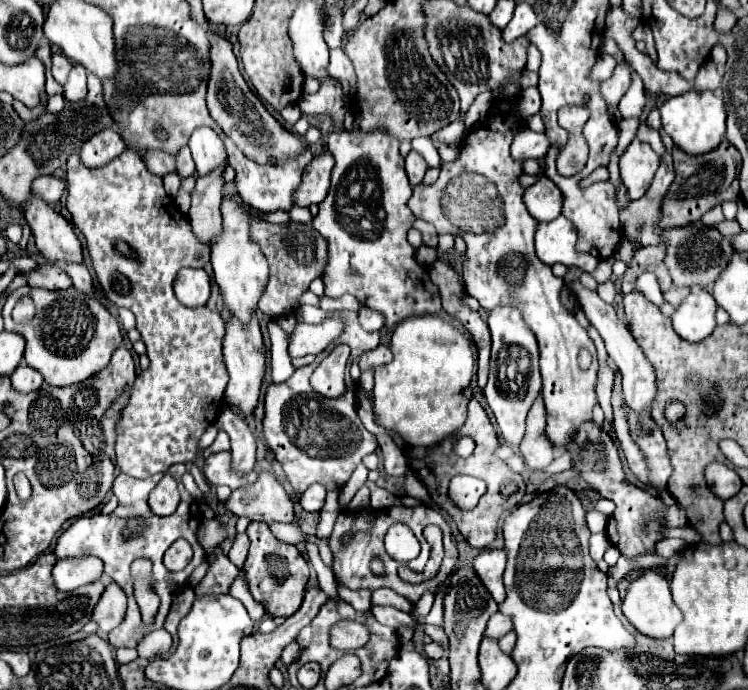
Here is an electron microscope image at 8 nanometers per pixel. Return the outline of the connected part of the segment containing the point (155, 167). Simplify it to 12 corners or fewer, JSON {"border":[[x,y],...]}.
{"border":[[163,150],[141,152],[157,176],[175,172],[175,156]]}

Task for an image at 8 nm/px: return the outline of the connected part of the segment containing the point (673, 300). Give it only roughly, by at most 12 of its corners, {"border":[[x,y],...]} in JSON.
{"border":[[673,285],[663,293],[671,305],[677,307],[690,290]]}

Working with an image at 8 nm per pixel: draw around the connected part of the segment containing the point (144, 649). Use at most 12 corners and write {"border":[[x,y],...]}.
{"border":[[165,628],[147,634],[139,658],[165,656],[173,646]]}

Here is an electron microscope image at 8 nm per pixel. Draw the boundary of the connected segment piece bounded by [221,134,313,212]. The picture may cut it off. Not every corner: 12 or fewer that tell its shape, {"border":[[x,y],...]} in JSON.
{"border":[[225,134],[237,192],[259,212],[293,208],[309,148],[257,164]]}

